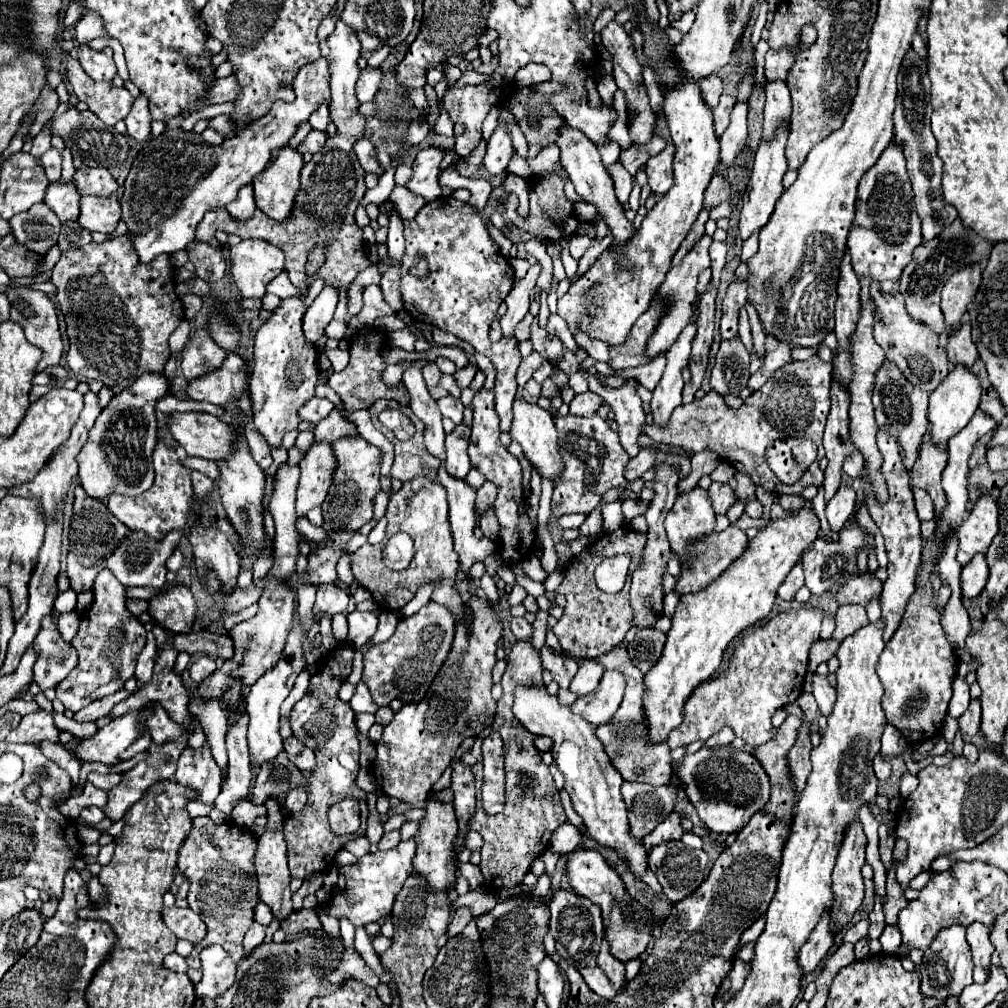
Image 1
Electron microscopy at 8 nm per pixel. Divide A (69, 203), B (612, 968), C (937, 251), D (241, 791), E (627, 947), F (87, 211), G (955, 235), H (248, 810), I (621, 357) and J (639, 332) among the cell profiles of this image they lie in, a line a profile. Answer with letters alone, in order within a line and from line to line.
A
B
C G
D
E
F
H
I J

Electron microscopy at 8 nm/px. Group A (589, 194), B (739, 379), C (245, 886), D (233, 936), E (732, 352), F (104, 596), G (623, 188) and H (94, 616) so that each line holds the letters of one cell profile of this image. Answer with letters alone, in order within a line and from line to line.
A
B E
C D
F H
G

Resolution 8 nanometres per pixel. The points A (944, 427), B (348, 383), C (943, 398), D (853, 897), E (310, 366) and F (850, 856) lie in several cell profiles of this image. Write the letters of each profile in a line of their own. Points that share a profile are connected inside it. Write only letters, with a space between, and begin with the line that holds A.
A C
B
D F
E

